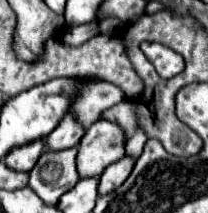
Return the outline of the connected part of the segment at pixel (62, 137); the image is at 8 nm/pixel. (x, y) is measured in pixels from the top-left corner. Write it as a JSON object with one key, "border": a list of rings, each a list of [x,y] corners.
{"border":[[[65,115],[61,123],[55,127],[55,131],[51,131],[49,137],[45,139],[45,147],[49,151],[63,151],[63,149],[75,147],[81,141],[83,133],[85,129],[79,123],[75,123],[71,115]]]}

